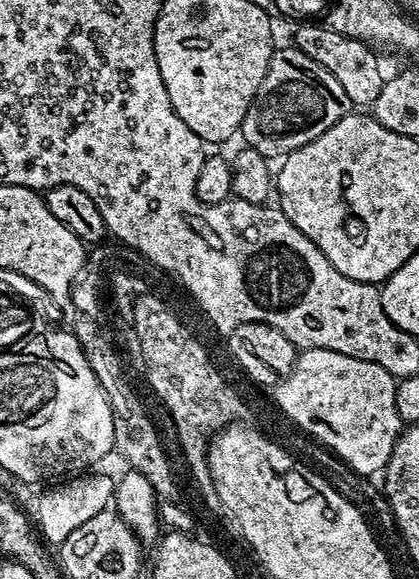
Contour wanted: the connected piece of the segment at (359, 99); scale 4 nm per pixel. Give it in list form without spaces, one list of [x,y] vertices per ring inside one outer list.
[[[302,24],[292,38],[293,45],[297,46],[304,56],[312,56],[320,68],[328,68],[348,96],[351,104],[358,108],[373,107],[376,96],[380,96],[380,88],[384,81],[382,66],[378,63],[378,58],[373,54],[371,47],[367,43],[344,36],[340,32],[332,32],[320,24]]]

